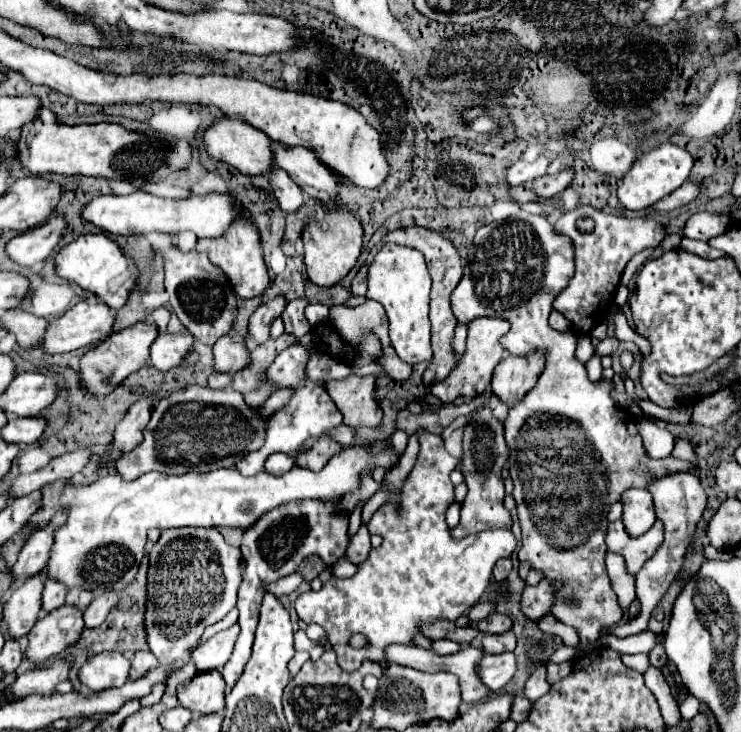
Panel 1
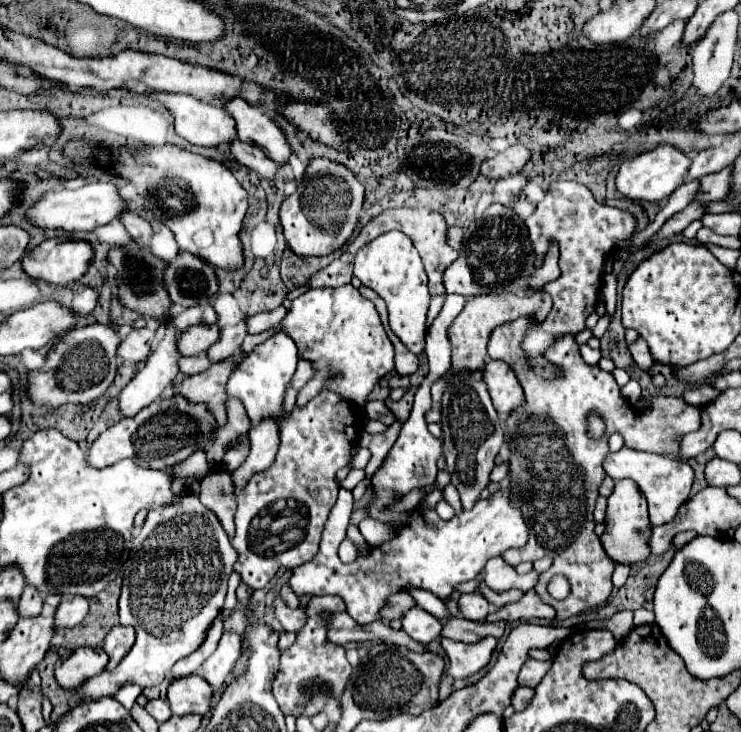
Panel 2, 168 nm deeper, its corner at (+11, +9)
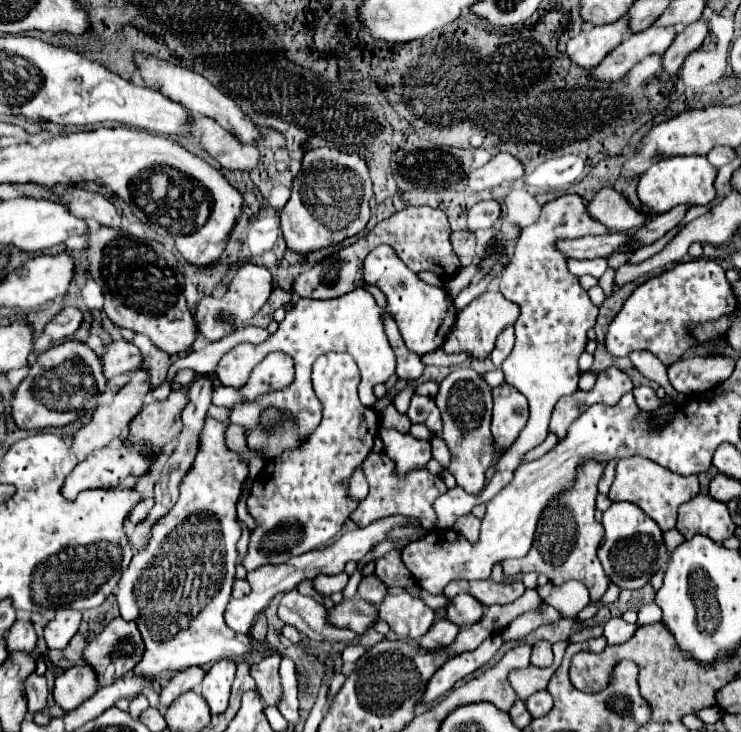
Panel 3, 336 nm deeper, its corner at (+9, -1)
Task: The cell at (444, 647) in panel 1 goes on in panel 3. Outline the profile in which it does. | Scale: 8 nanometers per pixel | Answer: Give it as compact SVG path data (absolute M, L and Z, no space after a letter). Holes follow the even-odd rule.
M401 592L397 596L387 594L379 604L379 618L385 620L391 630L409 642L417 642L435 622L435 612L423 604L423 600Z

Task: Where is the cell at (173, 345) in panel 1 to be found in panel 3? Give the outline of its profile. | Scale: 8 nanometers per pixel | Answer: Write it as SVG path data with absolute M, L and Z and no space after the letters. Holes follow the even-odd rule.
M115 340L107 346L103 354L103 374L105 378L113 378L117 374L135 372L143 364L143 354L137 346L127 340Z

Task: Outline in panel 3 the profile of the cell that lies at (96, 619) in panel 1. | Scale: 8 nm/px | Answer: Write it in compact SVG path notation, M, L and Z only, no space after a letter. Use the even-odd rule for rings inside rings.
M59 608L55 618L45 626L45 642L49 648L65 648L75 636L81 622L81 612Z

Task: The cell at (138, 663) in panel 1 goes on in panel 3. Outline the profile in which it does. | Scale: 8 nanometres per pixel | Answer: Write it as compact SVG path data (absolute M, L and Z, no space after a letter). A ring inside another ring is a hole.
M115 618L107 624L107 628L95 636L85 648L85 662L93 666L99 678L99 686L109 686L115 680L123 678L143 656L143 640L135 626L135 622L125 622L123 618Z

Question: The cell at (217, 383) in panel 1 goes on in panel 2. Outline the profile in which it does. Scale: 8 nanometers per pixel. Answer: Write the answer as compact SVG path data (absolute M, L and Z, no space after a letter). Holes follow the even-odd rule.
M205 354L201 356L191 356L191 358L181 358L179 360L179 370L185 374L185 376L193 376L193 374L199 374L201 370L207 370L209 368L209 358Z

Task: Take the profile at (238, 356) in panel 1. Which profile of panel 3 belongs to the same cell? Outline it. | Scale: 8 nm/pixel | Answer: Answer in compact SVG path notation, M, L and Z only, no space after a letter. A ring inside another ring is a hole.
M101 228L89 234L87 258L91 262L89 272L93 280L103 286L103 310L115 326L149 336L157 348L171 356L193 348L199 330L185 306L183 276L175 252L155 240L141 242L131 234Z

